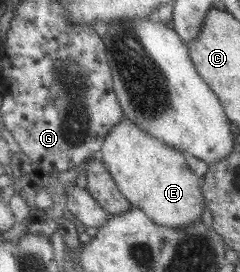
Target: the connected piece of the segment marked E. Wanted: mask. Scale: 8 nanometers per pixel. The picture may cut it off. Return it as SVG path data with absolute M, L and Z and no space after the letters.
M122 115L104 136L99 160L105 165L122 197L128 200L131 207L146 213L154 224L182 228L200 220L204 207L200 177L189 170L186 154L142 132L126 116Z

